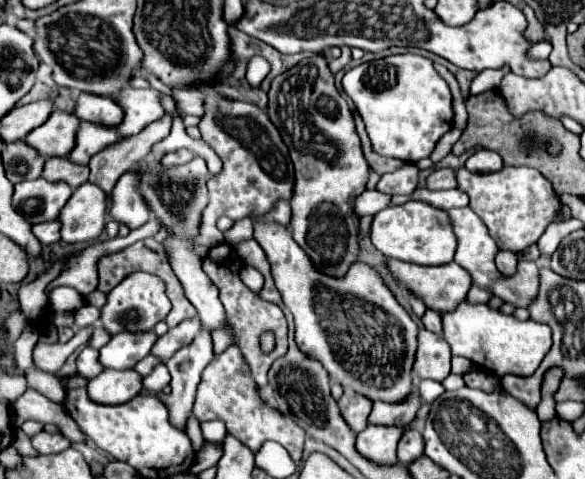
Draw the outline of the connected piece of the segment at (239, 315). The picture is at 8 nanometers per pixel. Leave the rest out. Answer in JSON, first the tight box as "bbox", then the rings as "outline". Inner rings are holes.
{"bbox":[204,243,288,387],"outline":[[[220,243],[216,247],[210,249],[210,253],[204,257],[204,267],[206,267],[206,275],[212,279],[212,283],[220,289],[220,301],[226,309],[226,317],[228,323],[234,327],[236,335],[228,335],[226,331],[218,330],[211,333],[213,340],[214,354],[222,353],[229,345],[231,345],[231,337],[234,344],[240,347],[244,361],[250,365],[252,371],[252,379],[258,383],[258,387],[266,387],[266,373],[272,367],[272,363],[282,357],[288,349],[288,324],[282,309],[278,305],[272,305],[271,302],[262,301],[256,293],[252,293],[242,281],[240,281],[240,269],[242,269],[242,259],[238,257],[236,249],[230,243]],[[262,331],[274,331],[276,335],[276,349],[268,355],[264,355],[260,351],[258,345],[258,337]]]}

